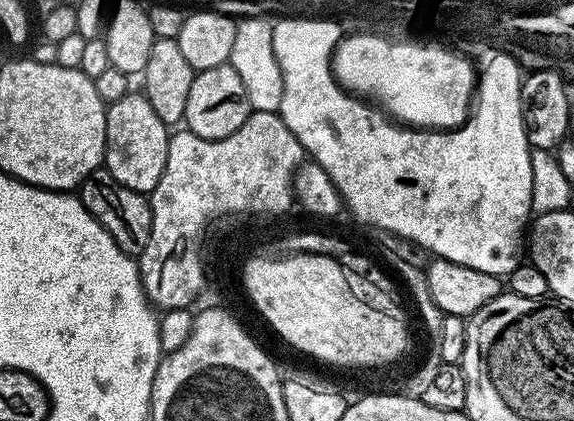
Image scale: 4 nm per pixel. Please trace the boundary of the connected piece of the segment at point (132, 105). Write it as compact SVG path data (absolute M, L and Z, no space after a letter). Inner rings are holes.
M131 90L124 98L109 104L106 109L106 159L104 161L109 179L120 186L128 186L128 190L148 194L154 189L156 182L160 182L160 174L164 174L164 162L168 162L168 142L171 135L171 129L156 115L156 110L152 110L148 98L141 91Z

